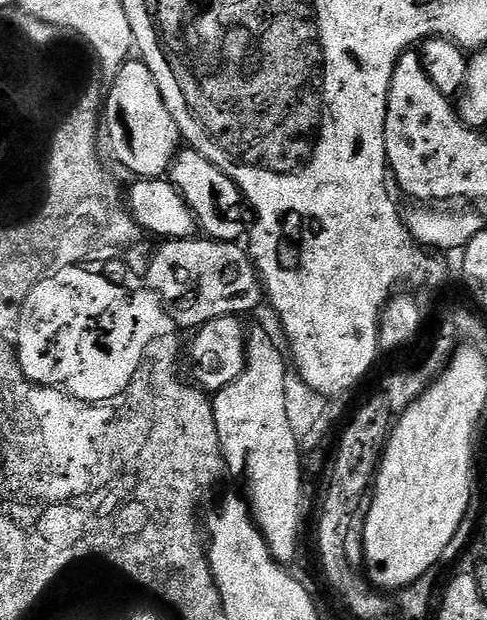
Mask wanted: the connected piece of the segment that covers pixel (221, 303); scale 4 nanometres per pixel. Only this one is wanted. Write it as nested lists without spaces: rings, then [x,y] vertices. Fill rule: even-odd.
[[[193,237],[168,239],[160,245],[152,255],[146,283],[151,290],[164,295],[165,300],[176,299],[180,312],[174,315],[174,319],[179,326],[181,323],[191,328],[223,315],[240,317],[243,311],[252,311],[262,303],[260,276],[247,250],[239,242],[221,243],[219,239]]]

